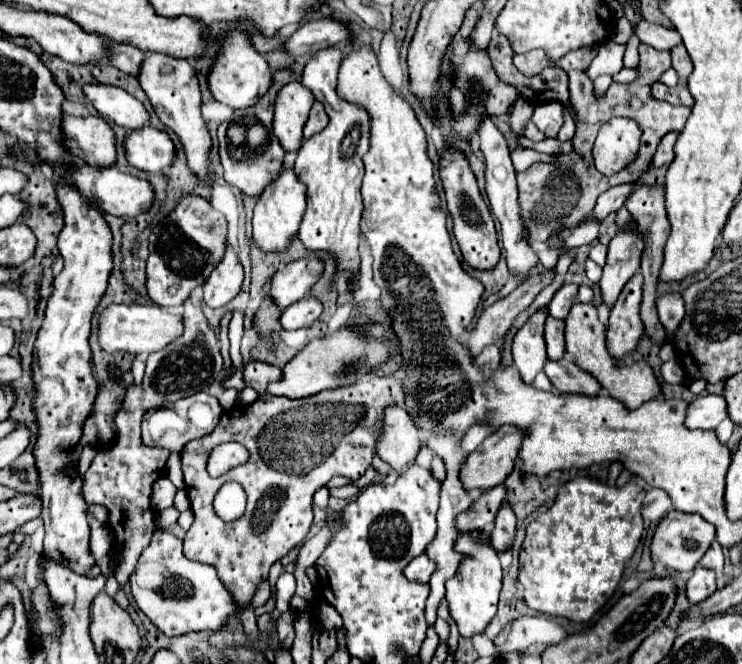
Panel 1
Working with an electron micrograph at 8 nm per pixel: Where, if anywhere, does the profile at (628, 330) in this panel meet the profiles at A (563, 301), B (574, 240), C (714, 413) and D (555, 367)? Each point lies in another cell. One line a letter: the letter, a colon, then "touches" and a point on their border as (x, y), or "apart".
A: apart
B: apart
C: apart
D: apart

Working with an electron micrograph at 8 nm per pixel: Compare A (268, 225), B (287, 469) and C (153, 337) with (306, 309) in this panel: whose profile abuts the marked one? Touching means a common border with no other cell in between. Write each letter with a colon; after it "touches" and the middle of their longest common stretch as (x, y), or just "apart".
A: apart
B: apart
C: apart

